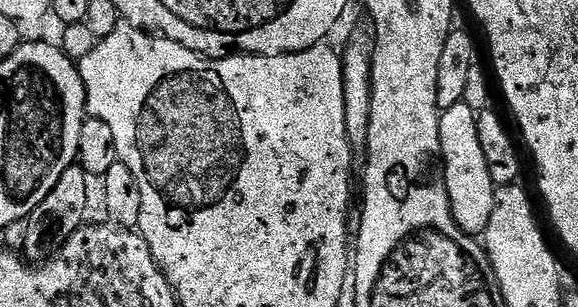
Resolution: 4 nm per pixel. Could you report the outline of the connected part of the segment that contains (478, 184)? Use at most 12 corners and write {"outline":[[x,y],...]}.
{"outline":[[465,102],[441,112],[439,141],[451,213],[484,236],[497,204]]}

